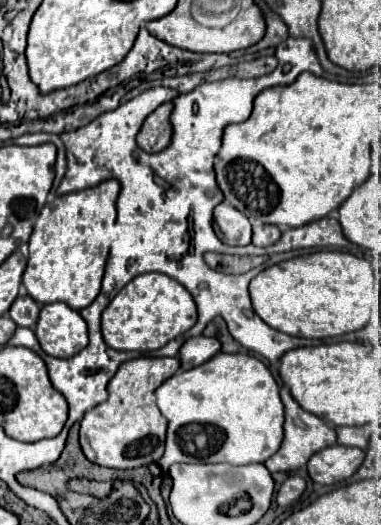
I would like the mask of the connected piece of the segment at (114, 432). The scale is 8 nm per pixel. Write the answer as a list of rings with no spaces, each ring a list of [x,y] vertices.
[[[138,357],[126,361],[108,383],[108,399],[82,417],[80,447],[86,459],[112,469],[132,469],[156,463],[164,451],[166,419],[158,413],[154,391],[176,371],[176,357]]]

